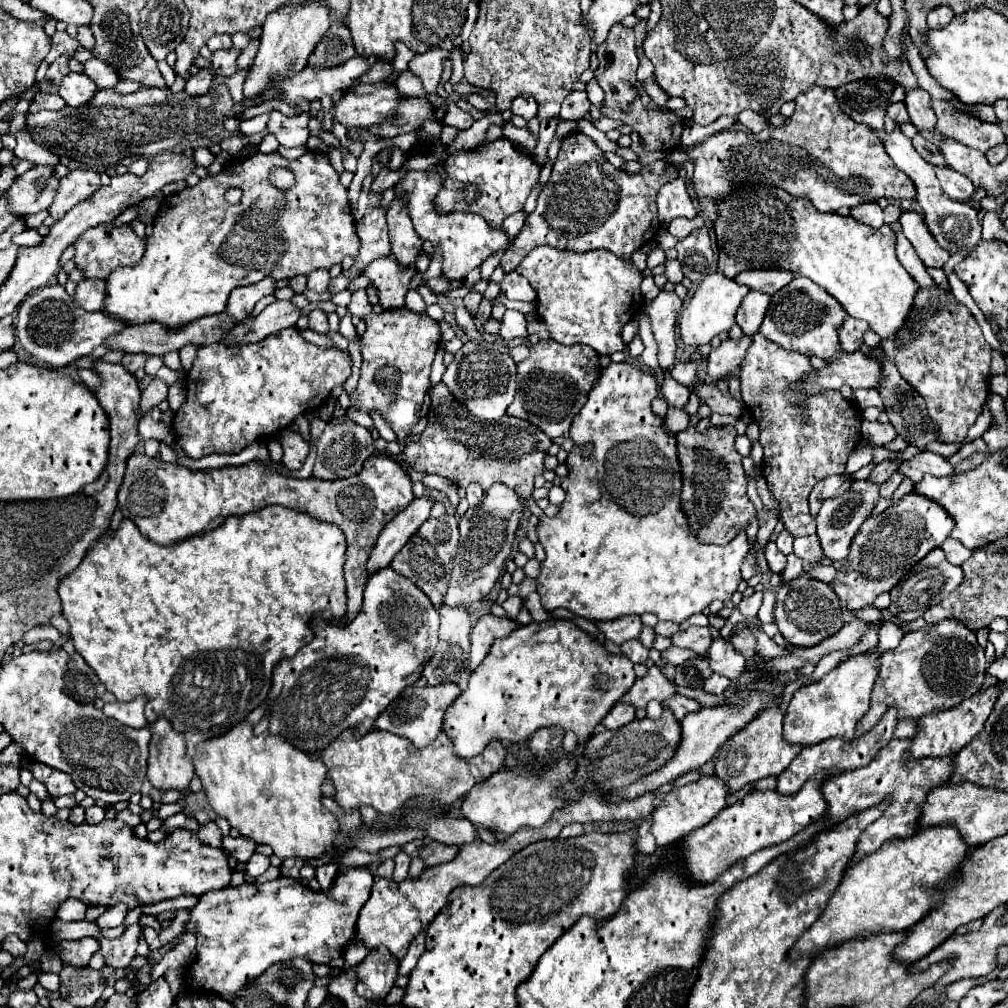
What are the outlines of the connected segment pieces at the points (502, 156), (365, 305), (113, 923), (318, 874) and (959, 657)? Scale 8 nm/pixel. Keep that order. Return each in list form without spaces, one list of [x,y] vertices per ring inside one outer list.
[[[501,137],[493,143],[471,151],[457,151],[445,161],[447,179],[435,197],[437,213],[471,211],[481,215],[492,228],[500,228],[503,219],[521,211],[533,185],[539,179],[541,167],[527,153],[519,151],[509,139]]]
[[[365,289],[355,291],[353,297],[351,297],[351,303],[349,303],[349,311],[351,311],[353,315],[357,315],[357,317],[365,317],[365,315],[371,313],[371,309],[373,309],[373,307],[371,307],[371,303],[369,303],[369,299],[367,299]]]
[[[115,905],[115,907],[109,907],[95,923],[99,929],[109,929],[109,927],[117,927],[123,923],[127,915],[127,907],[125,905]]]
[[[333,861],[315,869],[315,879],[319,881],[321,889],[329,889],[331,887],[329,883],[333,883],[333,879],[337,877],[337,869],[339,869],[339,865],[333,863]]]
[[[943,619],[927,629],[907,633],[897,649],[885,651],[881,655],[879,677],[875,681],[871,697],[885,697],[885,701],[871,701],[867,715],[857,725],[857,735],[863,735],[873,729],[873,725],[877,725],[881,715],[889,709],[891,697],[901,719],[919,719],[935,709],[941,711],[954,707],[981,689],[985,669],[985,651],[977,645],[975,633],[961,625],[957,619]]]

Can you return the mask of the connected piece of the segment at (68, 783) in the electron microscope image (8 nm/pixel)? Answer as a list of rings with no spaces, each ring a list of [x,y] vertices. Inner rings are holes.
[[[33,763],[31,773],[33,773],[35,779],[39,779],[47,787],[47,791],[49,791],[49,795],[53,799],[77,791],[77,787],[73,785],[73,779],[67,773],[61,773],[57,769],[53,769],[53,767],[47,767],[47,765],[41,765],[41,763]]]

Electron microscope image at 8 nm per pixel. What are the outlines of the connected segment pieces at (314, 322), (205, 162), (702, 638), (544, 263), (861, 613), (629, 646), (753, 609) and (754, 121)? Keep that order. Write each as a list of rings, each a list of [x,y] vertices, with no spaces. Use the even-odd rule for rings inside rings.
[[[313,309],[309,315],[309,329],[315,333],[327,333],[327,315],[321,309]]]
[[[197,147],[195,153],[193,153],[193,159],[197,161],[197,165],[203,165],[203,167],[209,167],[215,159],[215,155],[207,149],[207,147]]]
[[[689,627],[687,631],[679,631],[675,635],[671,635],[671,643],[675,647],[683,647],[683,649],[691,649],[697,655],[705,655],[709,651],[711,645],[711,633],[709,627]]]
[[[535,247],[519,265],[521,273],[537,293],[537,315],[547,325],[551,339],[561,345],[589,345],[599,355],[611,355],[623,351],[621,329],[633,321],[635,313],[643,305],[639,285],[643,273],[633,261],[621,261],[607,249],[589,253],[557,251],[555,247]]]
[[[871,606],[869,608],[860,609],[856,612],[855,617],[865,622],[883,622],[885,621],[879,609]]]
[[[625,641],[625,645],[621,645],[621,651],[623,655],[627,655],[633,663],[645,663],[647,661],[647,655],[649,655],[649,649],[641,645],[641,641]]]
[[[756,591],[750,597],[745,597],[735,608],[737,608],[744,617],[752,619],[757,613],[757,607],[760,607],[763,600],[763,593]]]
[[[743,111],[737,119],[739,119],[739,123],[741,123],[741,125],[745,125],[751,133],[755,134],[758,134],[759,131],[763,131],[763,129],[765,129],[765,125],[767,125],[767,117],[757,115],[755,111]]]

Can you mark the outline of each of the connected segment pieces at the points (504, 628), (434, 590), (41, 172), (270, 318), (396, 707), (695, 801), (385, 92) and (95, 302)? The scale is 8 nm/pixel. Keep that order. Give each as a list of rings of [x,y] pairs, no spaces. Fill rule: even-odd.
[[[483,615],[473,631],[471,631],[471,657],[469,657],[469,669],[477,669],[481,665],[481,661],[485,659],[485,655],[489,653],[491,645],[495,639],[505,637],[507,633],[511,633],[513,629],[517,629],[519,625],[513,619],[507,617],[495,617],[495,615]]]
[[[443,515],[441,519],[429,517],[391,561],[391,567],[399,575],[411,579],[431,599],[435,607],[441,605],[445,589],[449,587],[449,573],[453,569],[453,557],[455,557],[455,549],[459,541],[457,523],[459,523],[457,515]]]
[[[57,163],[49,167],[33,167],[25,175],[15,177],[9,189],[9,205],[15,213],[39,213],[45,211],[45,199],[55,195],[59,179],[67,175],[67,167]]]
[[[273,301],[249,325],[237,323],[225,335],[223,341],[227,341],[227,343],[253,343],[253,341],[261,341],[267,335],[279,333],[279,331],[283,331],[287,327],[293,327],[301,315],[303,315],[303,311],[299,307],[295,307],[291,301]]]
[[[441,683],[435,687],[407,687],[375,721],[377,729],[395,733],[409,739],[415,747],[427,747],[443,729],[443,715],[447,707],[461,695],[461,689],[455,683]]]
[[[699,777],[697,781],[685,785],[685,787],[673,787],[665,799],[659,803],[659,807],[653,811],[653,827],[651,833],[657,839],[659,847],[671,845],[673,841],[689,835],[693,829],[699,829],[701,825],[709,823],[721,809],[727,807],[727,789],[725,783],[719,777]]]
[[[373,83],[357,85],[351,91],[345,91],[343,97],[335,103],[333,121],[351,127],[371,127],[385,121],[393,115],[399,105],[399,95],[395,85]]]
[[[85,279],[75,289],[75,301],[85,311],[99,311],[103,307],[107,295],[105,279]]]

